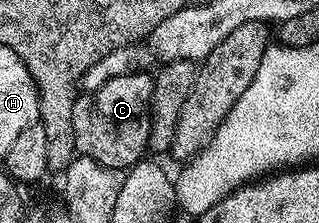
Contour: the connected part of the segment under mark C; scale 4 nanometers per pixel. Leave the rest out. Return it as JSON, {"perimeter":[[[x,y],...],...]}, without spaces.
{"perimeter":[[[132,72],[116,78],[107,78],[92,94],[80,93],[73,104],[73,136],[76,151],[84,158],[97,160],[97,164],[114,170],[128,171],[148,153],[147,141],[151,127],[151,98],[147,92],[153,92],[154,77],[149,73]]]}

